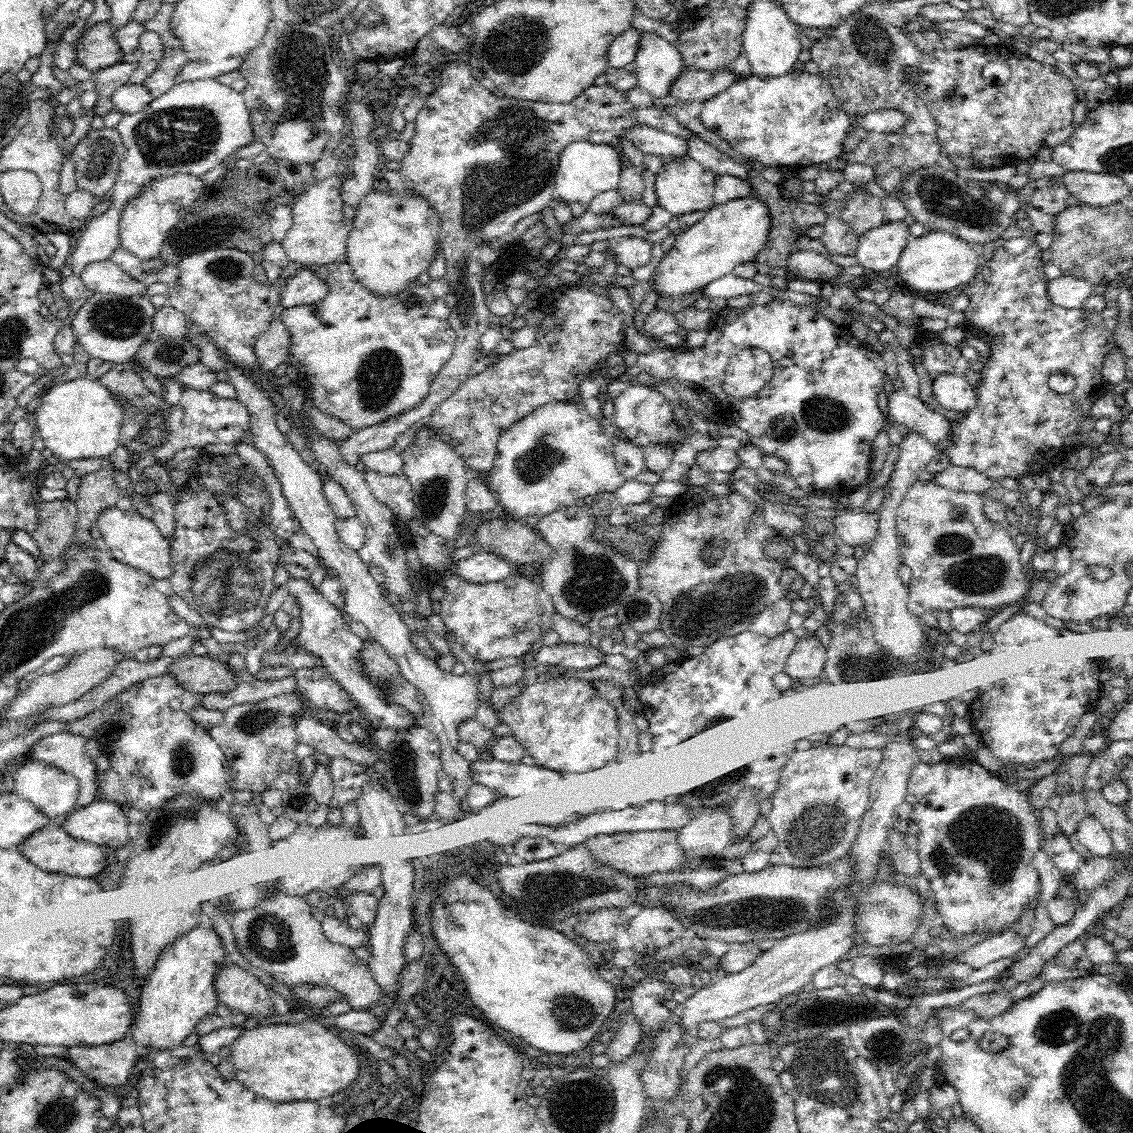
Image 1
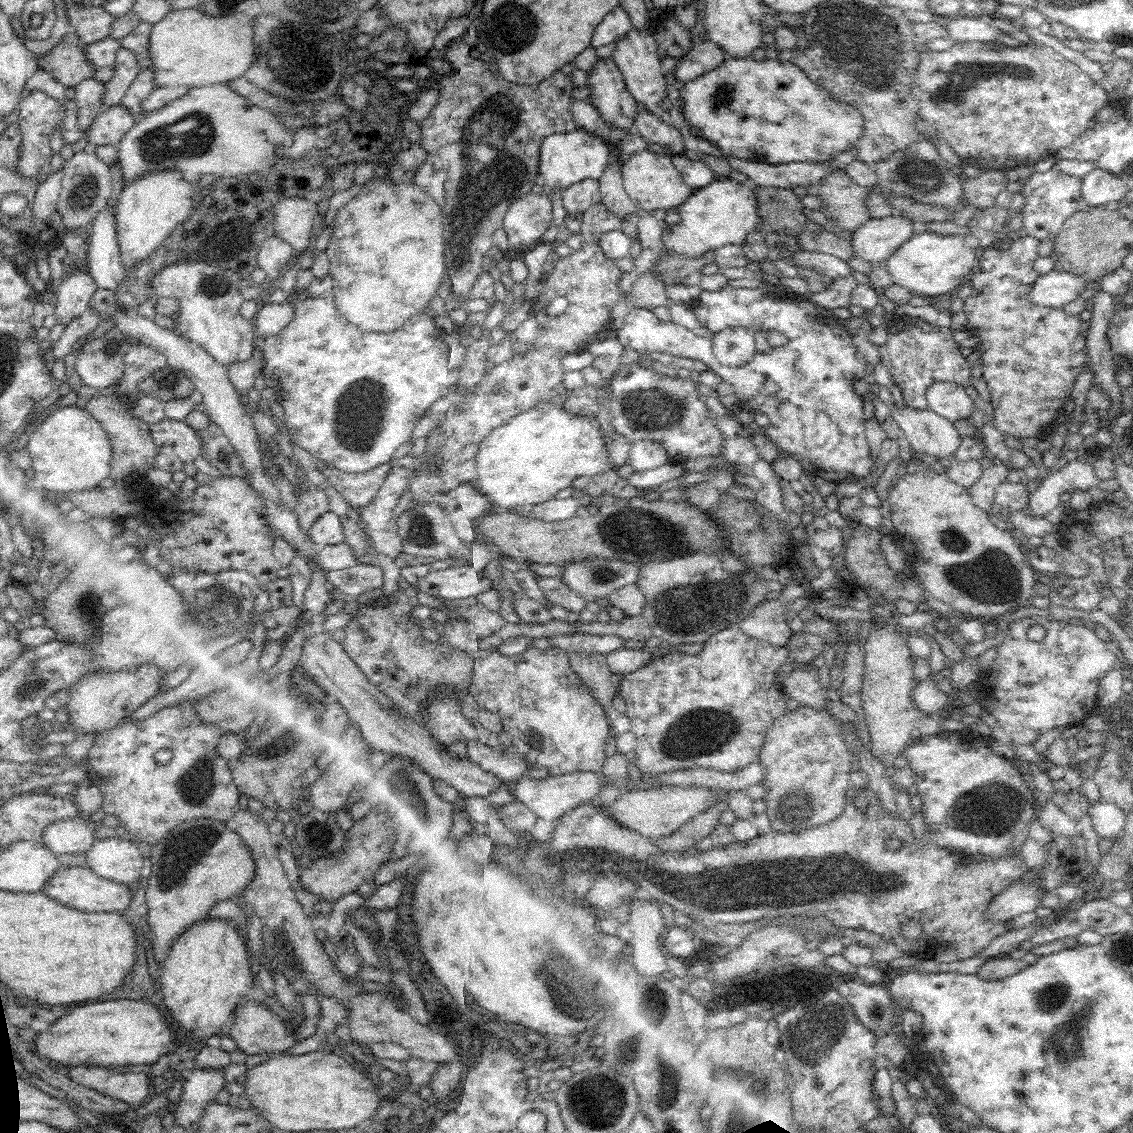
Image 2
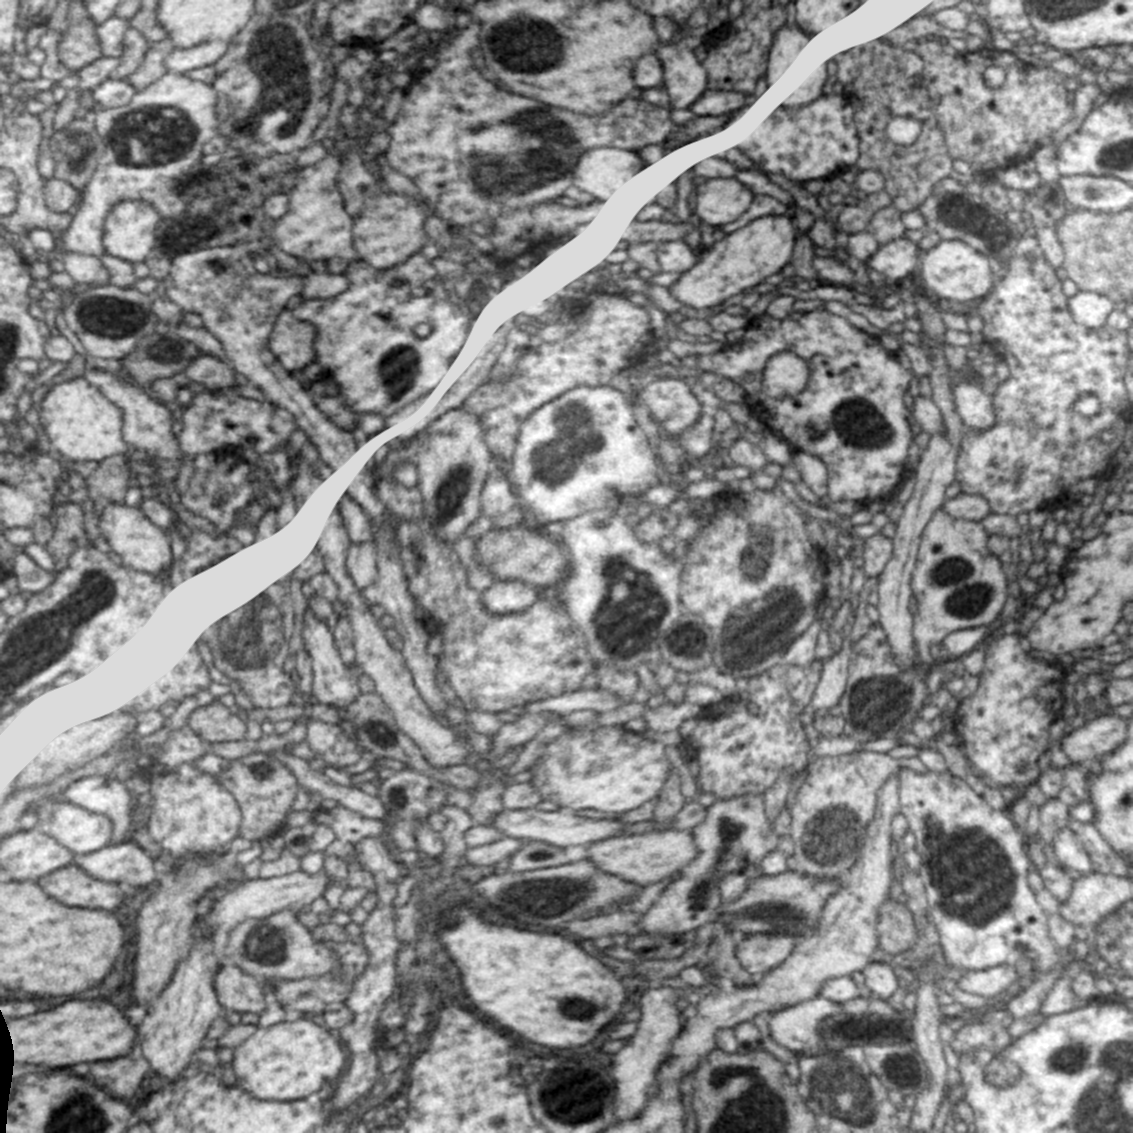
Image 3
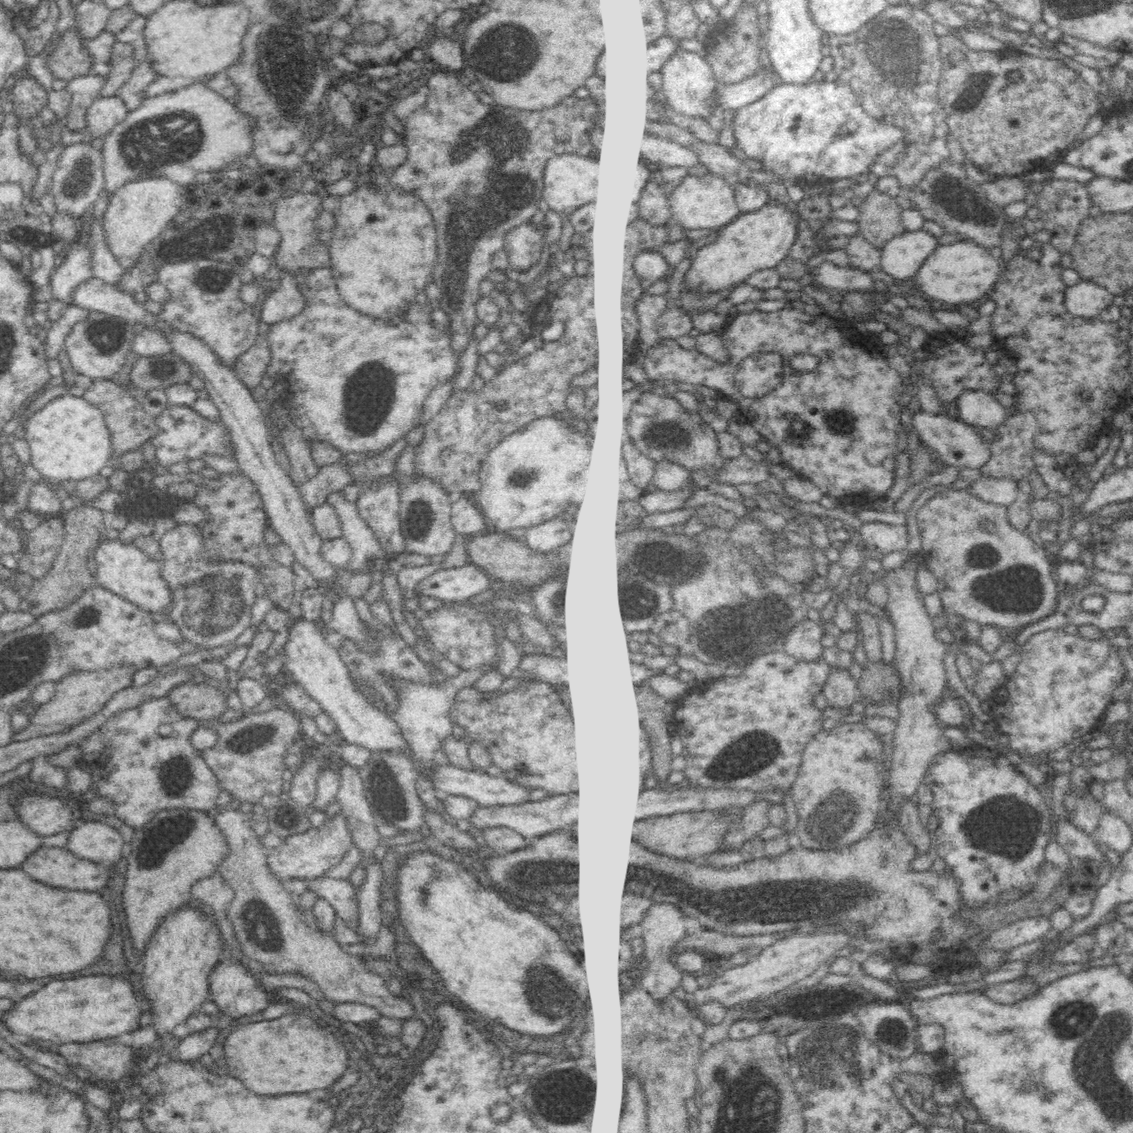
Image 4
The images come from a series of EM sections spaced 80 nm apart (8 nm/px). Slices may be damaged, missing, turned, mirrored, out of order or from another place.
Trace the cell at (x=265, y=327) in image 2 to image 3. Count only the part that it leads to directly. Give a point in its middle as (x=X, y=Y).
(x=319, y=286)

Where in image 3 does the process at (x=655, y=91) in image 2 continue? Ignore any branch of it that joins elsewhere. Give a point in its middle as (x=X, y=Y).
(x=686, y=80)

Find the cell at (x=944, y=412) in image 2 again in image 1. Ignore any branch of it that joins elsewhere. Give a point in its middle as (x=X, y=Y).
(x=953, y=391)

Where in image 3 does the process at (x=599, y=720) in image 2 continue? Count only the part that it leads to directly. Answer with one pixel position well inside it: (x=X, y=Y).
(x=595, y=770)

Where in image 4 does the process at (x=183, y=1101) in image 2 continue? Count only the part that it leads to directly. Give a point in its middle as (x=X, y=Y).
(x=192, y=1048)

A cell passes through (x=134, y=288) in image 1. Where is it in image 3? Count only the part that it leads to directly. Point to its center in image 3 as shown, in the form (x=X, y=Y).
(x=82, y=269)

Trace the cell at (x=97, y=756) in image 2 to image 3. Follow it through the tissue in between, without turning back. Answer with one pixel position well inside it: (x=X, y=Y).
(x=192, y=813)

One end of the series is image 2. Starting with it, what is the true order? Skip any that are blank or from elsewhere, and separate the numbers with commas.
2, 4, 1, 3

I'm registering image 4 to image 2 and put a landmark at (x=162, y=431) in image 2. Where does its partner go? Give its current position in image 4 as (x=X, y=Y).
(x=161, y=418)

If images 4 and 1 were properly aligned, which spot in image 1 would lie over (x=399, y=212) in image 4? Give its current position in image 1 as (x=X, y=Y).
(x=408, y=203)

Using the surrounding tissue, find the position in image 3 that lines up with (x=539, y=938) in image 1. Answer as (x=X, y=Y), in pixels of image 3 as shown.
(x=536, y=936)

